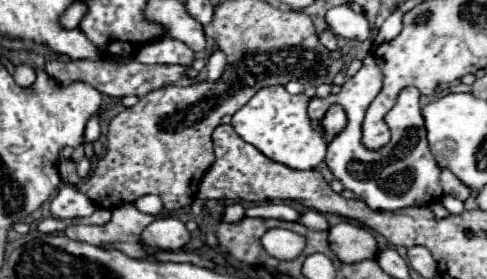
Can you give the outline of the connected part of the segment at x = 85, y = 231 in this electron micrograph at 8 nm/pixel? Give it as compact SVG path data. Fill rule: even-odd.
M123 203L113 209L113 217L105 225L77 225L67 227L63 233L71 239L85 241L105 249L117 249L133 259L147 259L147 251L141 243L141 231L155 217L137 211L133 203Z

